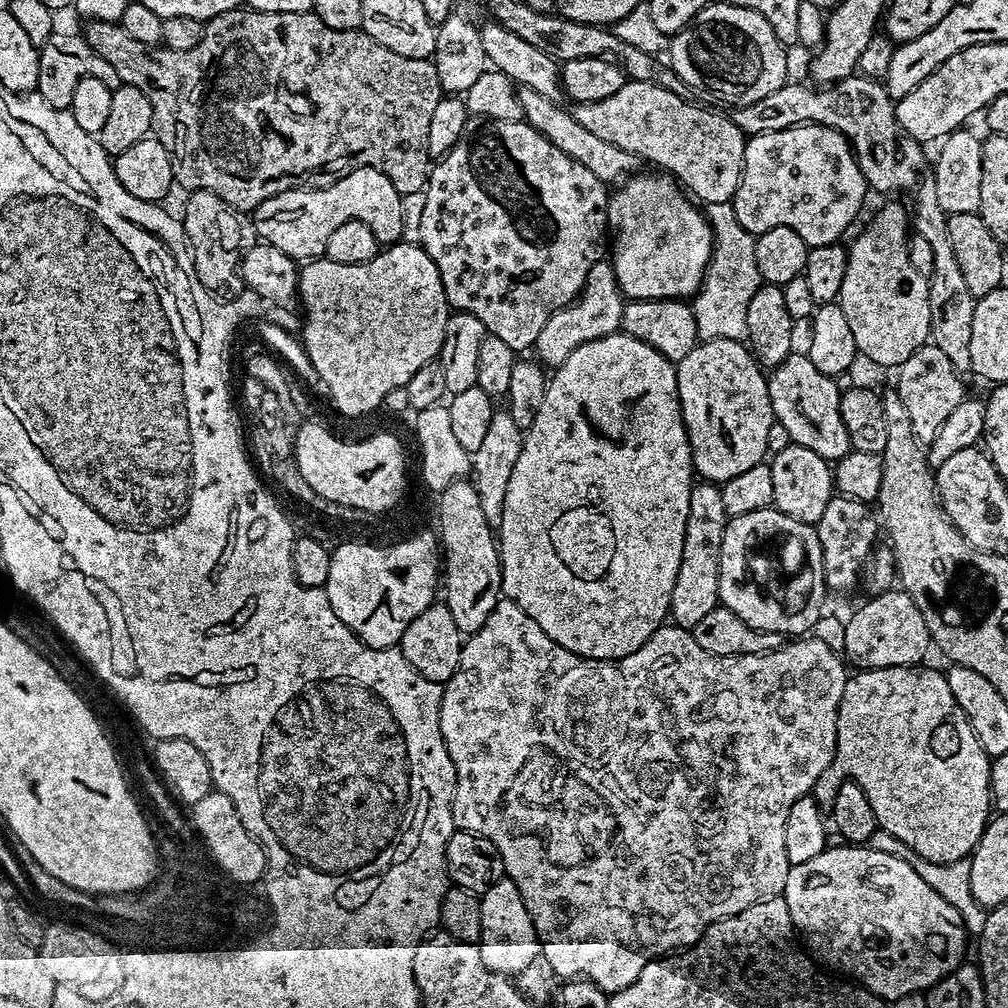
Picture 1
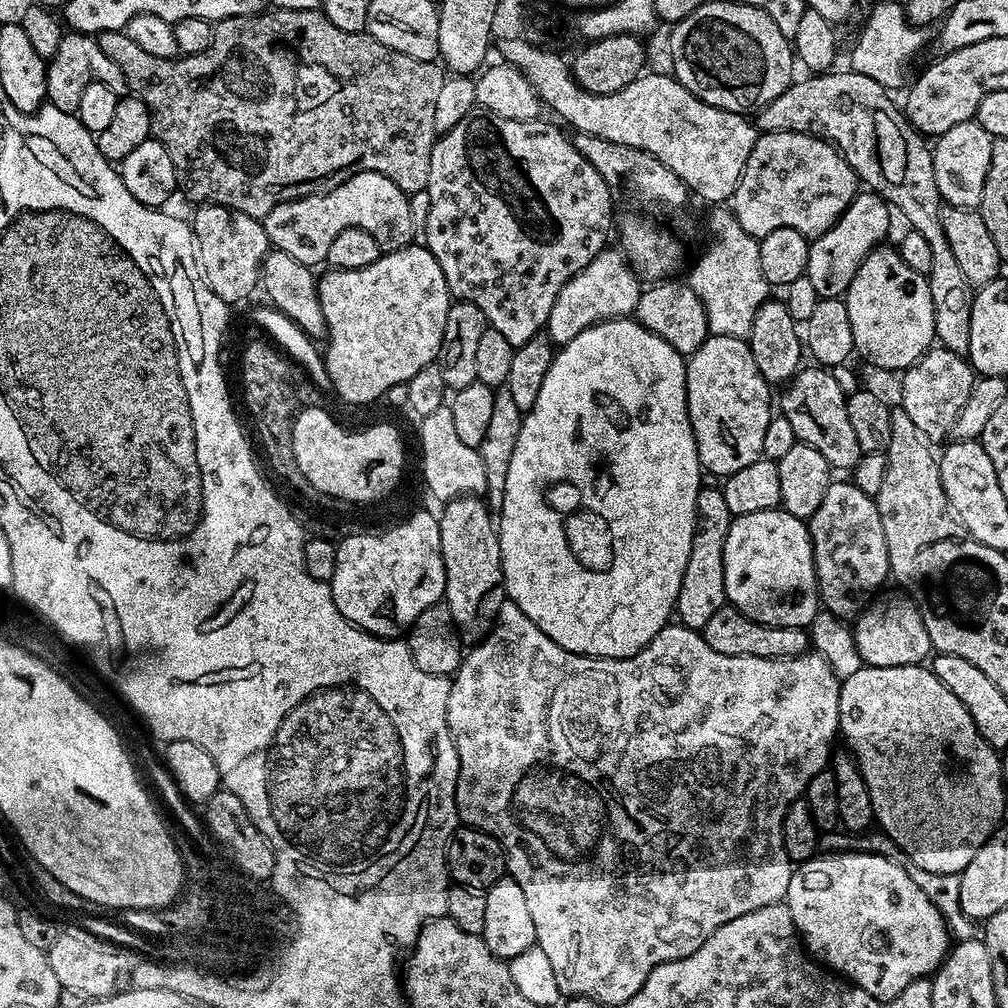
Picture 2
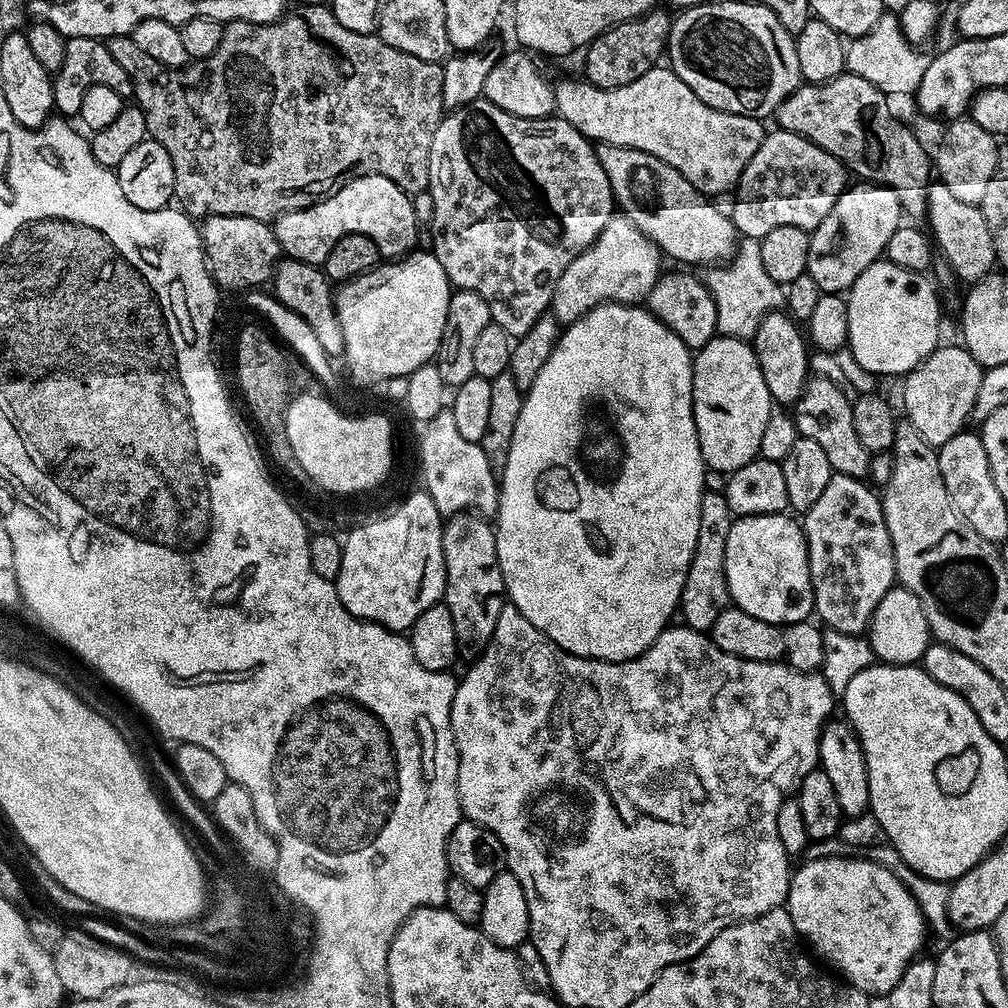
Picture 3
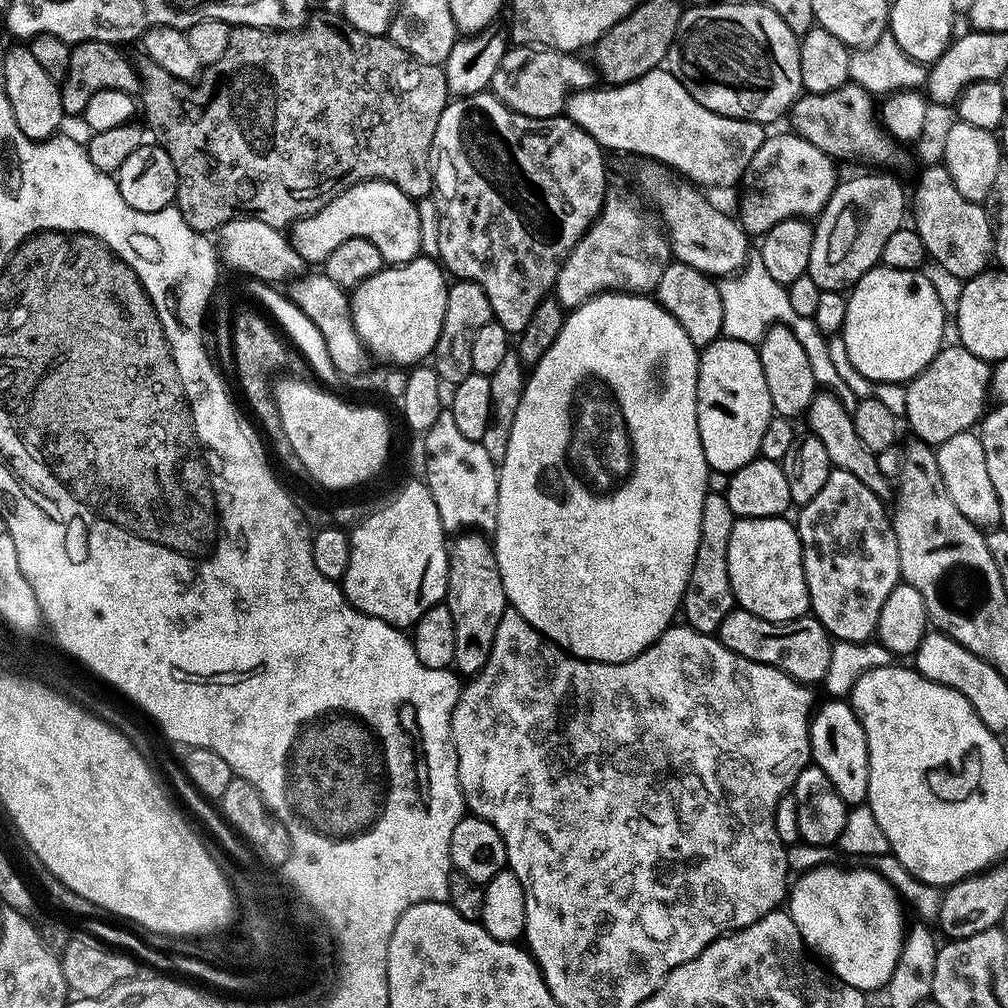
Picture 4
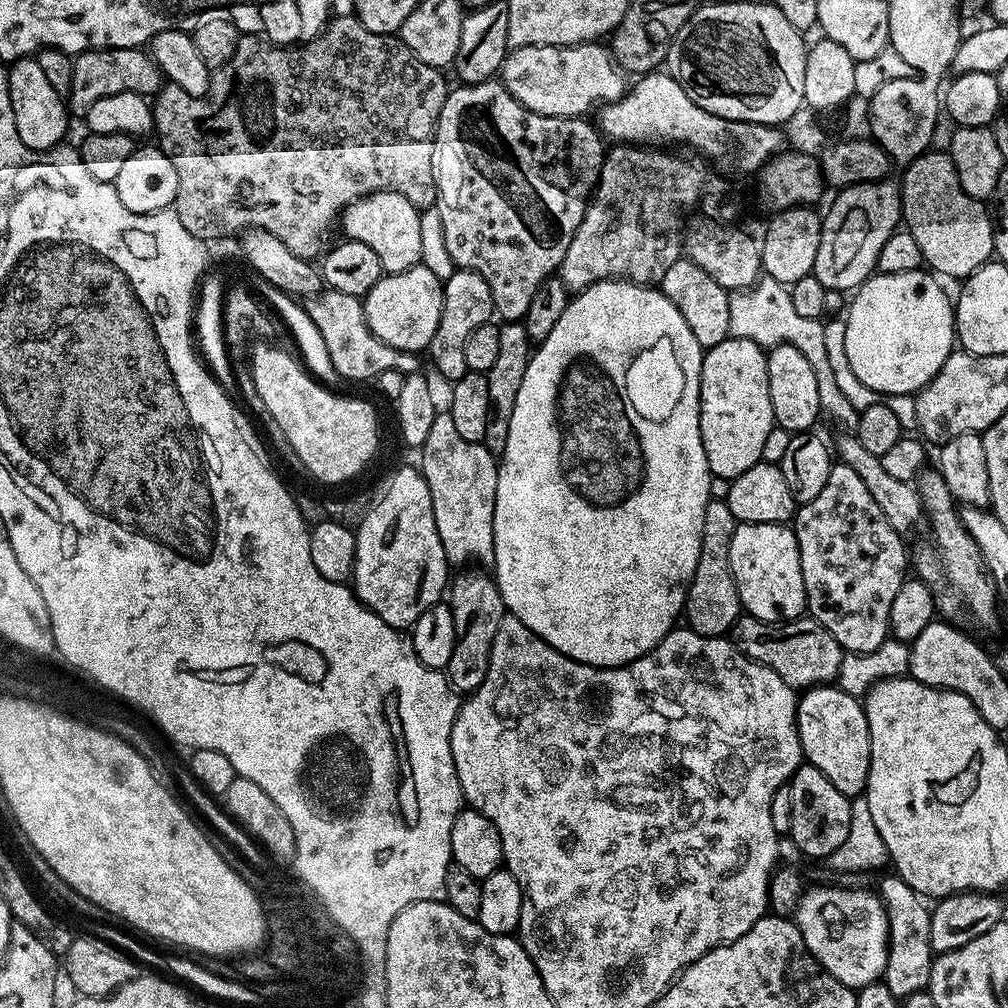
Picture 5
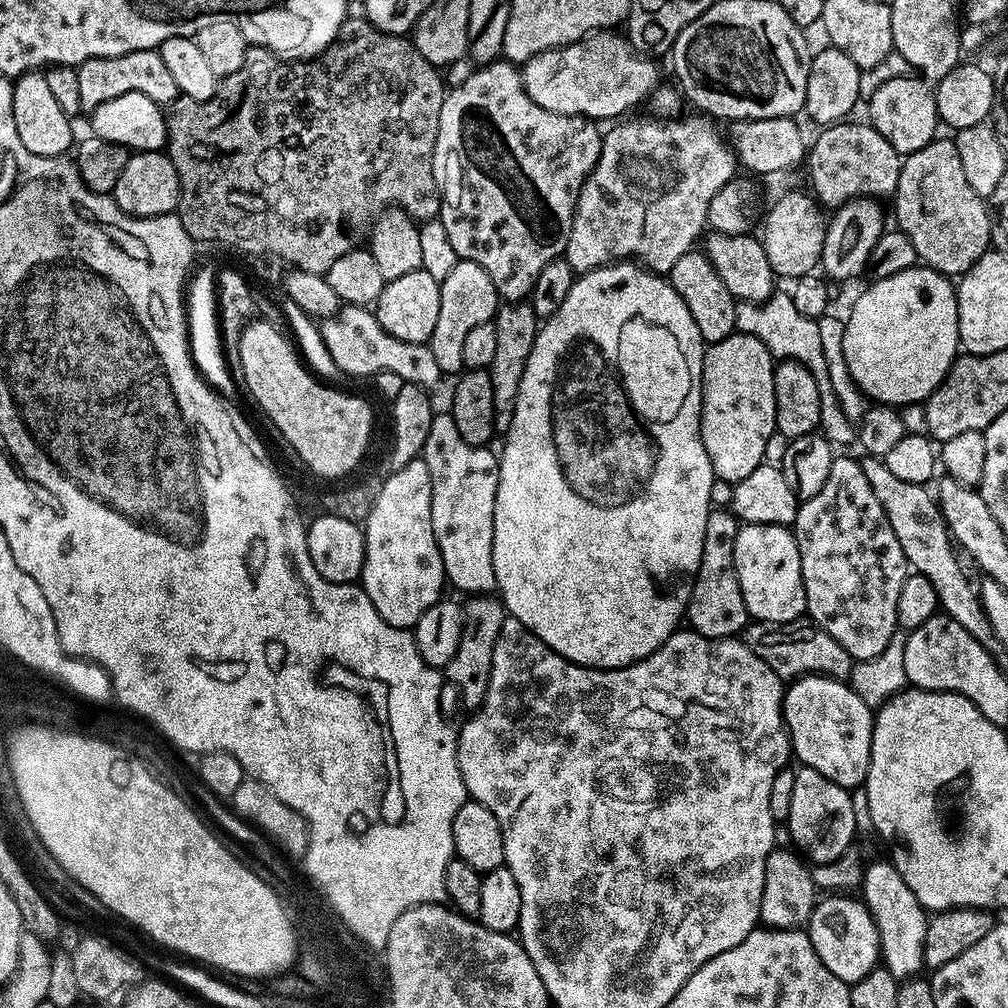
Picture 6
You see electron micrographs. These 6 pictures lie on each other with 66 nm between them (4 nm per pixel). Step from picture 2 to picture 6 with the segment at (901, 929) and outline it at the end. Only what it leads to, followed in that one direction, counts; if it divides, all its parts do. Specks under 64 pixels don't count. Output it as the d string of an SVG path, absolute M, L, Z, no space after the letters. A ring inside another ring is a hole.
M828 894L817 899L806 931L826 970L842 978L845 984L857 984L872 968L877 967L880 960L880 939L874 918L863 899L852 894Z

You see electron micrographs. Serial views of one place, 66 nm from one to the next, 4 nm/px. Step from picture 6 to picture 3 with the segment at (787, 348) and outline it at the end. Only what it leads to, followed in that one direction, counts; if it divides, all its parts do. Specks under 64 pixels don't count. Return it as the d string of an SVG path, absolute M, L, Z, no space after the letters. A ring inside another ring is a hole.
M743 239L731 260L709 269L704 281L715 298L716 328L721 335L736 339L753 339L756 328L764 315L779 309L784 302L784 294L762 264L760 241Z

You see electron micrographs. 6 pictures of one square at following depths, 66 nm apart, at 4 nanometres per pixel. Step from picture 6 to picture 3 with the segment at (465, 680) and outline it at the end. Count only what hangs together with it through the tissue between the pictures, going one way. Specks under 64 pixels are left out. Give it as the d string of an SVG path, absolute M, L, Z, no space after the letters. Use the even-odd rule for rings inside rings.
M457 512L444 520L443 603L454 618L454 634L459 655L475 657L492 640L498 614L506 607L504 575L496 553L496 533L483 515Z

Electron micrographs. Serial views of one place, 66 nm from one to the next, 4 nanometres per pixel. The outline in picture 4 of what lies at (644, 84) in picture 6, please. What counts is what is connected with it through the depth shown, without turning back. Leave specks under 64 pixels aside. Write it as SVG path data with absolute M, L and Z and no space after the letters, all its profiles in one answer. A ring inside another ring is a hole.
M509 47L508 52L502 54L502 62L498 62L494 70L490 91L512 112L550 120L564 112L564 104L571 93L593 87L593 69L587 63L584 65L580 58L571 52L556 52L552 48Z

